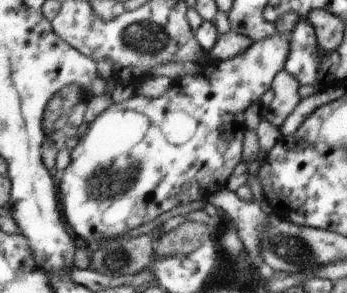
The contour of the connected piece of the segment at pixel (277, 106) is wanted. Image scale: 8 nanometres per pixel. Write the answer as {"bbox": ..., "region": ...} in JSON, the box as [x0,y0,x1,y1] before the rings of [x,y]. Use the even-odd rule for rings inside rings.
{"bbox":[263,69,301,129],"region":[[[285,69],[275,75],[272,82],[274,99],[266,109],[263,110],[263,117],[278,129],[287,120],[287,117],[295,110],[301,102],[298,89],[299,82]]]}

